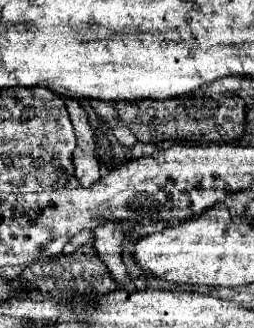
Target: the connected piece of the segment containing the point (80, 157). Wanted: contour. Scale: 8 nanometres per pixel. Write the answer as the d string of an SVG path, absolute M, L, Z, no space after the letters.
M68 101L68 111L76 131L76 151L74 151L76 179L82 187L92 187L102 177L102 165L96 157L94 131L90 129L88 117L78 101Z

